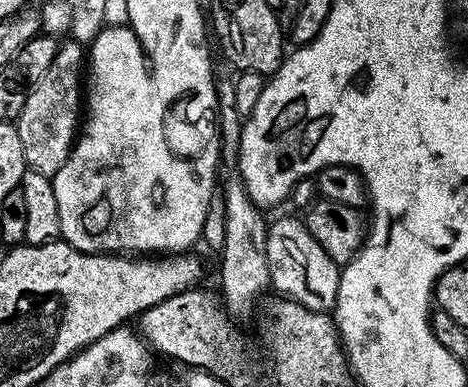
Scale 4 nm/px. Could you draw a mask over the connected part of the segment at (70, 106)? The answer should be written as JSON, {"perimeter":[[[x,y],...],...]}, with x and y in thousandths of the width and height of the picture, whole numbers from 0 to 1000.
{"perimeter":[[[158,103],[141,106],[126,109],[126,132],[122,145],[113,145],[113,165],[105,165],[105,176],[96,176],[96,196],[88,196],[88,207],[66,222],[53,258],[53,279],[45,279],[36,307],[45,393],[60,432],[103,455],[115,455],[139,424],[152,398],[152,380],[165,364],[165,339],[173,326],[173,204],[182,191],[182,119]]]}

